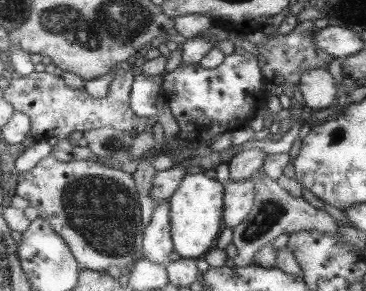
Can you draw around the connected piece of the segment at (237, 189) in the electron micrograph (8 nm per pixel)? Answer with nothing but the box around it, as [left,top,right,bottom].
[223,179,255,227]

